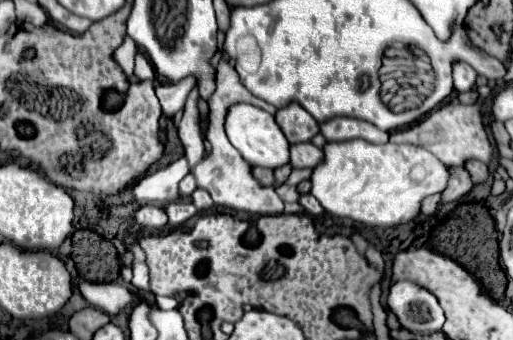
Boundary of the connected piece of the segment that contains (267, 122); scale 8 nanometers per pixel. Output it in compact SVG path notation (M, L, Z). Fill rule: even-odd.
M245 103L233 105L225 121L225 131L231 145L243 155L243 159L251 167L265 167L265 169L275 171L289 163L289 141L285 139L283 131L275 123L273 115L269 115L267 111L261 111L259 107L245 105Z

